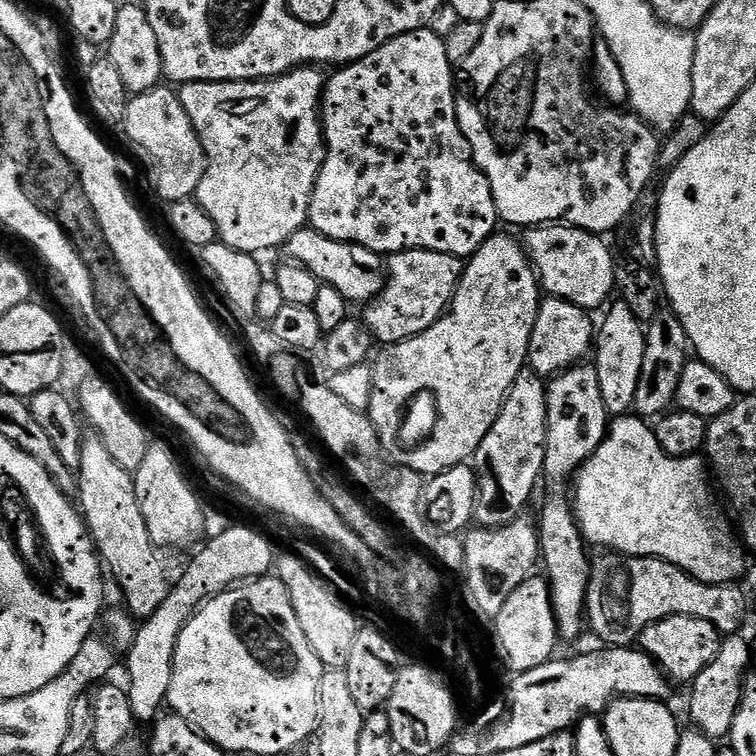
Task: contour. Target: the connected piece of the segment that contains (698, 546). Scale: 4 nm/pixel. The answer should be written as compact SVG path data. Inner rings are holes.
M636 414L622 415L619 418L613 419L608 425L602 446L598 446L595 454L580 467L579 473L574 480L574 511L576 513L576 521L580 523L580 533L583 534L585 541L587 541L589 545L595 546L595 544L597 544L597 546L600 547L597 549L600 550L622 552L626 556L652 556L655 560L665 560L674 566L678 566L683 572L689 572L694 578L698 578L707 584L737 583L737 581L741 579L739 576L744 572L746 549L739 535L734 531L725 509L721 507L721 505L721 509L716 505L717 493L710 483L710 468L706 463L705 457L700 454L687 456L686 458L667 456L662 450L662 446L658 446L658 438L656 437L655 431L653 431L649 425L647 428L644 424L647 423Z

